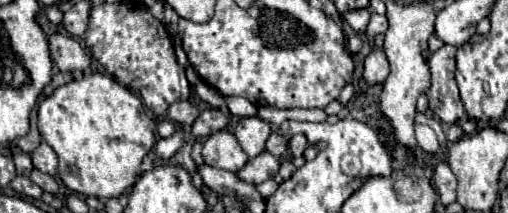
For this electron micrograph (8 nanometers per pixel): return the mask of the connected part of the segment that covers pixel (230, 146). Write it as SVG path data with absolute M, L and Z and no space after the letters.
M222 129L222 131L204 139L202 157L204 157L206 165L234 171L234 173L238 169L242 169L248 161L248 155L240 149L234 133L228 129Z

